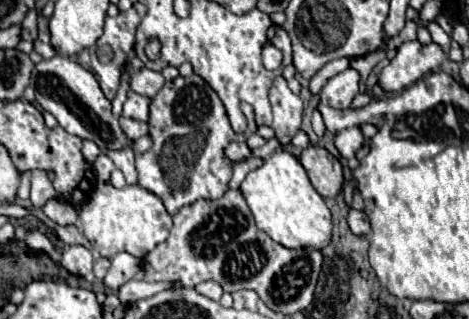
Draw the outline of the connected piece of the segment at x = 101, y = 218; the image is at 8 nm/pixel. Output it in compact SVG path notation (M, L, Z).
M97 184L85 200L79 220L87 240L91 242L91 248L97 250L103 258L113 258L119 252L129 252L137 258L145 258L145 254L149 254L157 244L165 242L173 226L173 218L165 210L161 198L139 184L127 184L123 188Z

